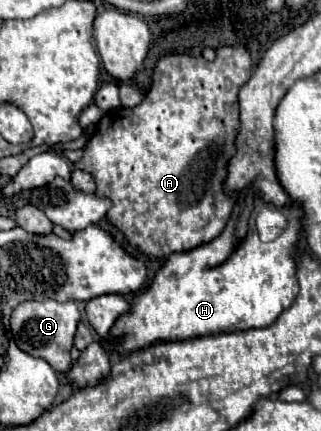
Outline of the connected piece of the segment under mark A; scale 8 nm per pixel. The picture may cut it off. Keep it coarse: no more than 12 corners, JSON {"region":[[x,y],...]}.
{"region":[[245,45],[163,57],[75,169],[131,245],[213,241]]}

